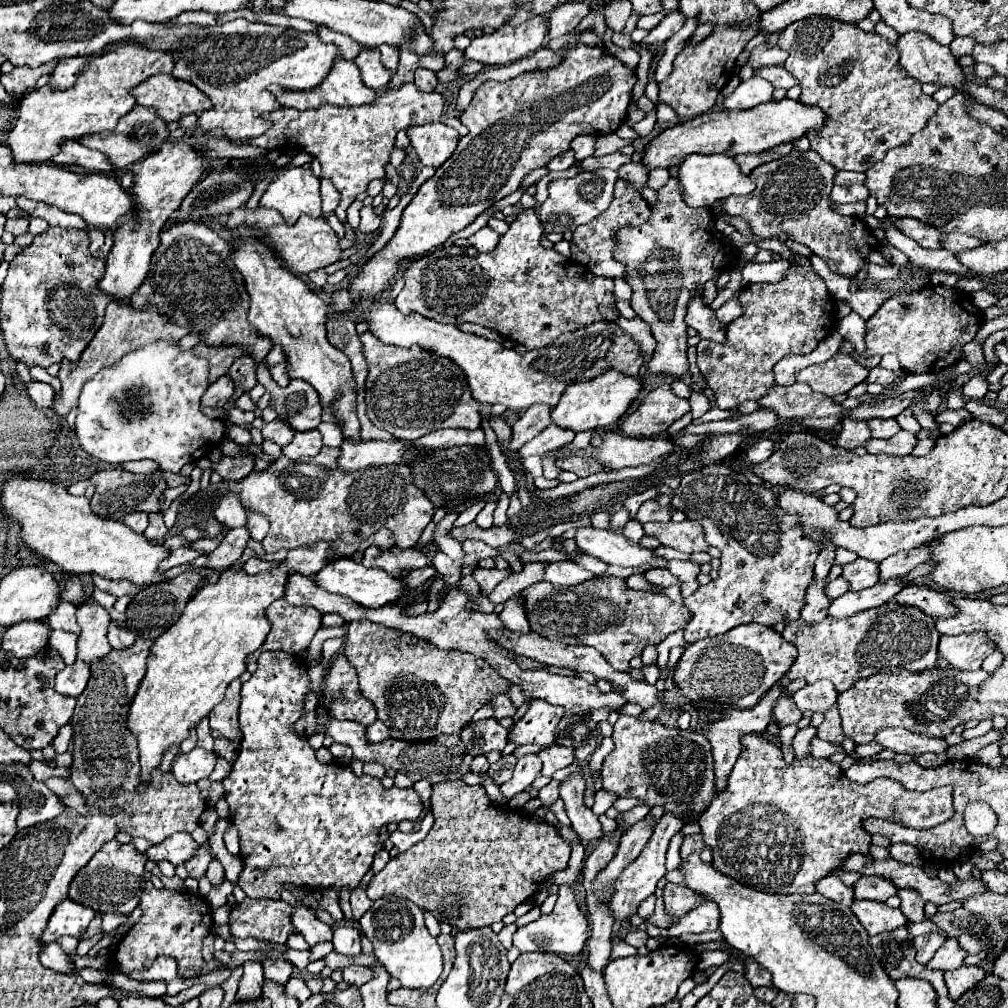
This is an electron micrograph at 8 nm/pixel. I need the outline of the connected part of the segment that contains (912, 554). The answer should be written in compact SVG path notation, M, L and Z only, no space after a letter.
M916 547L912 551L904 551L904 553L896 553L888 559L884 559L884 563L880 563L880 579L878 583L886 583L888 579L894 577L904 577L906 573L910 573L916 565L924 563L924 557L928 557L928 549Z

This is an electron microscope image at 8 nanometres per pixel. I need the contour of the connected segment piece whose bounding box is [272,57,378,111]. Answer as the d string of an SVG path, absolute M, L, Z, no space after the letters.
M342 57L336 59L336 65L332 67L332 73L328 73L326 81L322 81L316 89L308 93L288 93L284 89L272 87L274 93L278 93L278 101L286 107L294 109L318 109L320 105L364 105L372 103L376 99L376 91L366 87L360 79L360 71L352 61L346 61Z

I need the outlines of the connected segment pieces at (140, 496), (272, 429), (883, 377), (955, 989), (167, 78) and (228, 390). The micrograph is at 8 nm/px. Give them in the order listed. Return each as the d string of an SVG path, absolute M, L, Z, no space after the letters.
M108 469L108 471L94 473L90 481L92 485L96 485L96 493L90 499L92 513L104 519L114 519L114 521L124 521L124 517L134 511L146 511L146 513L160 511L160 493L166 489L166 483L160 471L152 475L136 475L124 469Z
M278 421L266 423L266 425L262 427L262 439L270 439L270 441L274 441L278 447L288 445L288 441L292 441L292 435L294 435L294 431L290 431L286 425L280 425Z
M882 367L870 369L870 375L866 377L868 383L880 383L880 385L890 385L894 379L896 379L896 373L888 371L888 369L882 369Z
M962 965L954 971L946 971L944 973L944 981L946 981L946 987L948 987L948 993L950 993L950 999L956 1001L960 999L960 995L966 993L966 989L972 989L972 985L976 985L978 981L984 979L984 969L980 969L978 965Z
M152 75L132 89L138 105L154 107L164 121L176 121L184 113L202 113L212 107L210 99L192 83L172 75Z
M220 377L218 381L214 381L212 385L208 385L208 389L202 395L202 407L224 407L228 397L234 393L234 385L230 381L230 377Z

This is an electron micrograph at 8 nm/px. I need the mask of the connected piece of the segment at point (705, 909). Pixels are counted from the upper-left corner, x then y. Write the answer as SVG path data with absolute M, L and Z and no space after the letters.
M704 901L698 909L692 909L672 927L658 927L652 921L646 921L646 931L650 937L680 937L682 933L704 933L716 931L720 925L720 909L712 901Z

